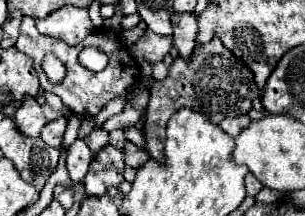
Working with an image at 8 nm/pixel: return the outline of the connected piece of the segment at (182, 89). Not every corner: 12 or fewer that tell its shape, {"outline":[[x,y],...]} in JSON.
{"outline":[[214,36],[150,86],[146,150],[164,162],[180,108],[218,124],[258,98],[252,72]]}

